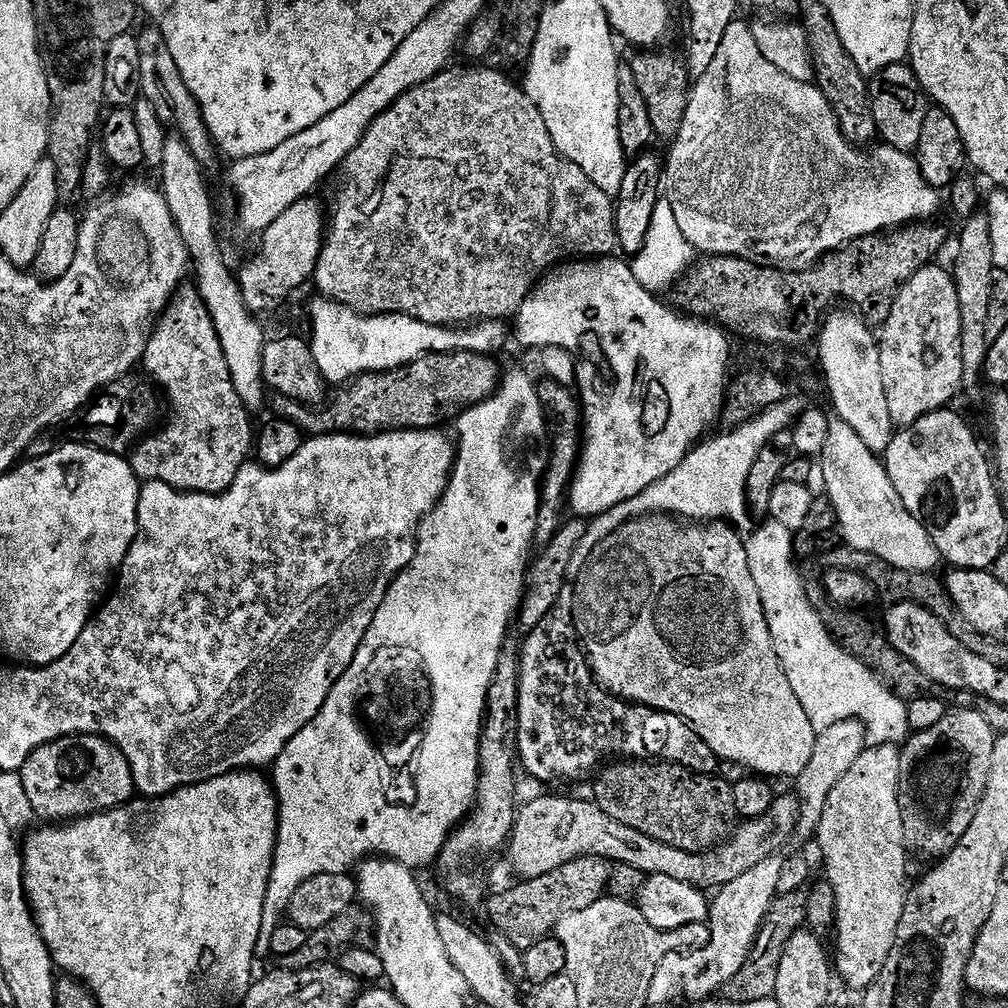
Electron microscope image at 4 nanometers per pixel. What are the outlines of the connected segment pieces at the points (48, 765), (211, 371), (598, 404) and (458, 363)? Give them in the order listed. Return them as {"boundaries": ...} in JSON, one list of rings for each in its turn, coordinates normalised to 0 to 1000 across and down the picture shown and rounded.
{"boundaries":[[[[63,730],[54,736],[44,738],[26,752],[19,764],[27,791],[33,800],[35,809],[44,815],[70,815],[82,810],[92,810],[98,806],[107,806],[110,802],[119,802],[136,789],[135,777],[131,771],[127,753],[114,738],[101,730]]],[[[180,284],[175,287],[172,295],[167,300],[167,305],[159,311],[154,318],[153,324],[147,334],[147,341],[143,344],[143,355],[141,365],[148,369],[150,380],[154,381],[156,386],[165,394],[165,401],[171,404],[171,414],[167,417],[167,422],[163,426],[152,428],[143,434],[132,443],[129,449],[129,459],[136,476],[146,478],[156,476],[157,478],[165,478],[169,482],[173,482],[178,488],[209,488],[217,490],[223,488],[232,478],[232,474],[236,470],[236,466],[241,464],[247,455],[248,449],[252,444],[252,421],[250,425],[250,417],[247,406],[242,404],[240,395],[236,395],[236,387],[232,387],[232,379],[228,375],[228,367],[224,363],[224,351],[220,347],[220,339],[216,335],[216,331],[212,327],[212,319],[206,311],[206,305],[202,302],[197,289],[193,285]]],[[[610,253],[596,254],[594,256],[575,256],[570,260],[561,260],[548,267],[547,270],[543,271],[537,277],[536,281],[528,287],[528,291],[523,294],[523,296],[518,300],[518,304],[512,309],[510,314],[510,320],[512,320],[512,325],[516,329],[524,329],[525,337],[524,341],[529,347],[535,347],[537,345],[545,345],[546,343],[558,343],[561,345],[565,352],[571,355],[571,379],[570,384],[573,386],[573,401],[577,406],[577,443],[575,445],[575,451],[573,453],[573,459],[571,461],[571,471],[567,474],[567,482],[563,485],[563,498],[565,501],[565,508],[568,513],[571,514],[588,514],[597,511],[597,509],[605,506],[606,503],[613,502],[614,499],[618,498],[623,494],[629,493],[631,490],[636,490],[637,486],[640,486],[646,479],[652,478],[653,475],[659,474],[661,470],[665,470],[667,466],[675,458],[677,458],[683,448],[685,448],[690,441],[694,440],[695,438],[699,436],[702,424],[706,420],[711,420],[712,414],[715,412],[715,405],[718,404],[719,394],[722,392],[724,374],[722,375],[722,356],[726,353],[726,341],[722,336],[724,336],[723,330],[719,326],[715,325],[714,322],[705,320],[701,317],[695,317],[688,313],[681,313],[671,309],[670,306],[664,304],[662,301],[659,302],[655,299],[656,295],[654,293],[643,290],[639,287],[635,280],[629,276],[627,271],[627,263],[622,257],[614,256],[611,258]]],[[[431,349],[411,359],[401,361],[386,369],[364,369],[344,381],[334,384],[317,404],[306,404],[295,398],[279,396],[277,412],[292,419],[307,434],[322,431],[376,431],[378,429],[404,429],[406,427],[429,427],[439,417],[447,418],[456,410],[477,401],[491,392],[498,376],[498,366],[487,352],[479,349]]]]}

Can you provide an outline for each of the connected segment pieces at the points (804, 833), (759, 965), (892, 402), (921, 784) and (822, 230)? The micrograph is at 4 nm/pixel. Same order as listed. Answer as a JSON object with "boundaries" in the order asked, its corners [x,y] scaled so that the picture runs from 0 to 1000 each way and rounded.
{"boundaries":[[[[839,714],[828,716],[827,720],[810,727],[808,736],[808,748],[804,756],[796,764],[794,770],[788,774],[788,789],[794,795],[794,807],[788,826],[789,836],[798,837],[802,832],[809,830],[813,823],[815,815],[815,804],[819,804],[819,792],[823,792],[823,784],[835,776],[835,771],[847,756],[856,748],[858,742],[862,741],[861,729],[854,714]]],[[[795,883],[788,887],[776,887],[767,893],[758,918],[750,928],[750,935],[741,954],[736,958],[736,962],[732,962],[732,966],[728,966],[728,970],[724,970],[724,974],[718,976],[717,991],[726,995],[742,995],[769,989],[772,978],[772,954],[776,954],[776,942],[780,942],[780,935],[784,935],[786,928],[799,920],[801,889],[801,884]]],[[[926,260],[921,265],[911,268],[911,272],[907,272],[907,276],[903,276],[903,280],[899,280],[899,284],[895,284],[895,288],[891,292],[891,296],[879,315],[879,319],[872,322],[871,325],[871,340],[873,343],[873,354],[875,355],[875,383],[879,387],[879,403],[883,407],[883,415],[890,426],[902,425],[904,421],[911,419],[911,415],[919,415],[919,411],[939,406],[943,402],[940,400],[948,392],[953,392],[954,389],[956,364],[952,354],[952,348],[954,347],[954,315],[950,308],[950,288],[943,269],[939,265],[932,266],[931,263],[932,261]]],[[[948,702],[938,705],[931,720],[923,724],[905,726],[893,742],[893,783],[891,800],[895,804],[897,836],[913,849],[940,849],[954,835],[954,827],[962,823],[966,808],[976,791],[976,785],[982,772],[982,760],[986,752],[986,740],[990,727],[983,722],[982,716],[974,707],[964,703]]],[[[731,18],[724,26],[720,26],[716,46],[712,46],[712,54],[709,55],[708,62],[704,62],[704,69],[700,69],[700,73],[689,76],[683,93],[683,104],[679,110],[675,132],[671,134],[670,139],[666,140],[667,152],[664,153],[663,159],[661,155],[661,162],[657,167],[658,193],[669,208],[674,227],[680,232],[681,238],[687,242],[689,249],[703,254],[731,254],[749,262],[757,262],[759,266],[798,270],[801,266],[813,262],[818,254],[833,249],[844,238],[876,231],[878,229],[876,226],[888,228],[909,219],[924,219],[928,215],[925,213],[933,206],[933,198],[935,202],[935,194],[930,188],[920,183],[912,171],[908,154],[884,147],[878,142],[874,142],[873,147],[866,146],[865,152],[845,144],[831,125],[825,103],[819,101],[819,97],[809,82],[792,81],[789,77],[776,73],[772,65],[760,62],[760,58],[756,58],[756,50],[752,50],[752,42],[748,42],[745,27],[741,23],[738,25],[736,20]]]]}

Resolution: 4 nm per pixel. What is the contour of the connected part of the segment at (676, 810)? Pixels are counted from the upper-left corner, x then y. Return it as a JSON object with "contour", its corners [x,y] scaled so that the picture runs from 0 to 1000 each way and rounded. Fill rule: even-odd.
{"contour":[[[615,752],[610,756],[600,757],[594,763],[586,789],[589,791],[589,797],[598,806],[605,808],[609,815],[617,815],[617,819],[629,819],[629,823],[637,823],[637,827],[645,827],[645,831],[661,835],[661,839],[669,839],[673,843],[705,845],[711,837],[717,837],[726,828],[732,817],[726,778],[723,775],[713,774],[712,771],[710,768],[688,767],[676,759],[648,756],[643,752]]]}

